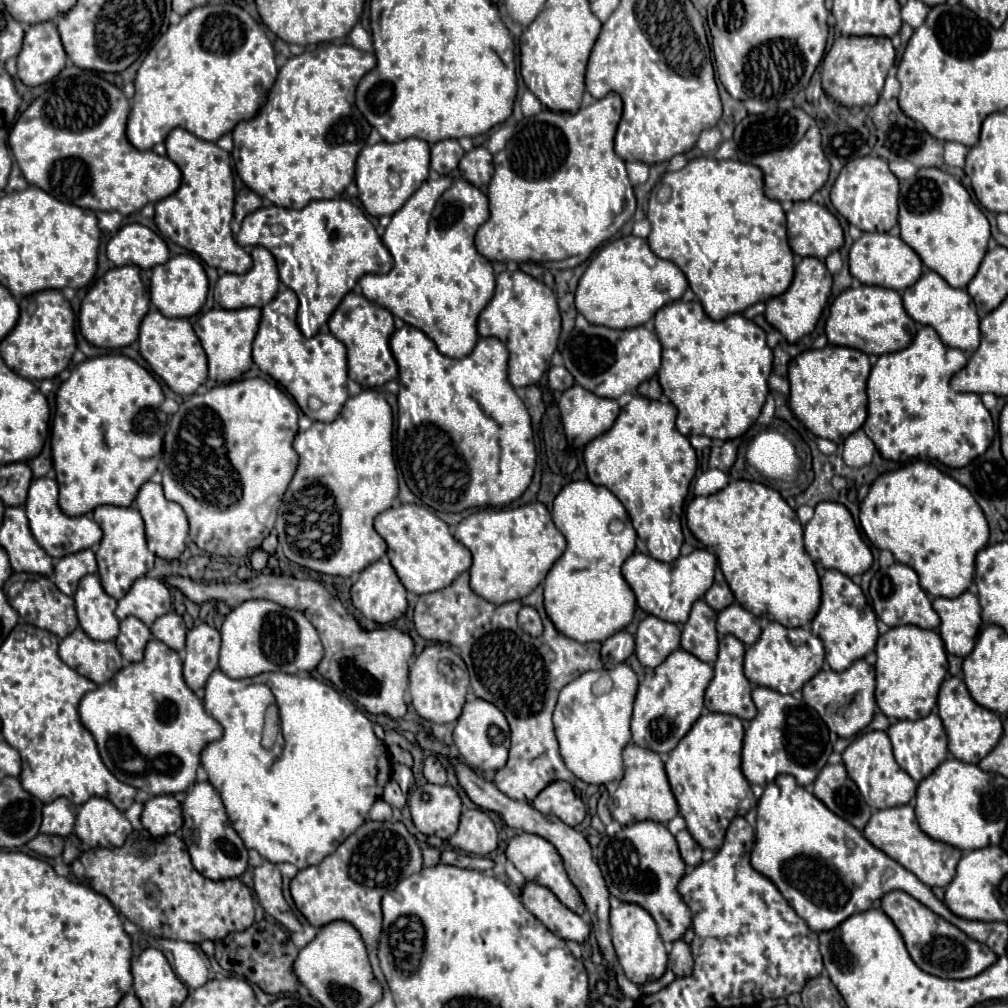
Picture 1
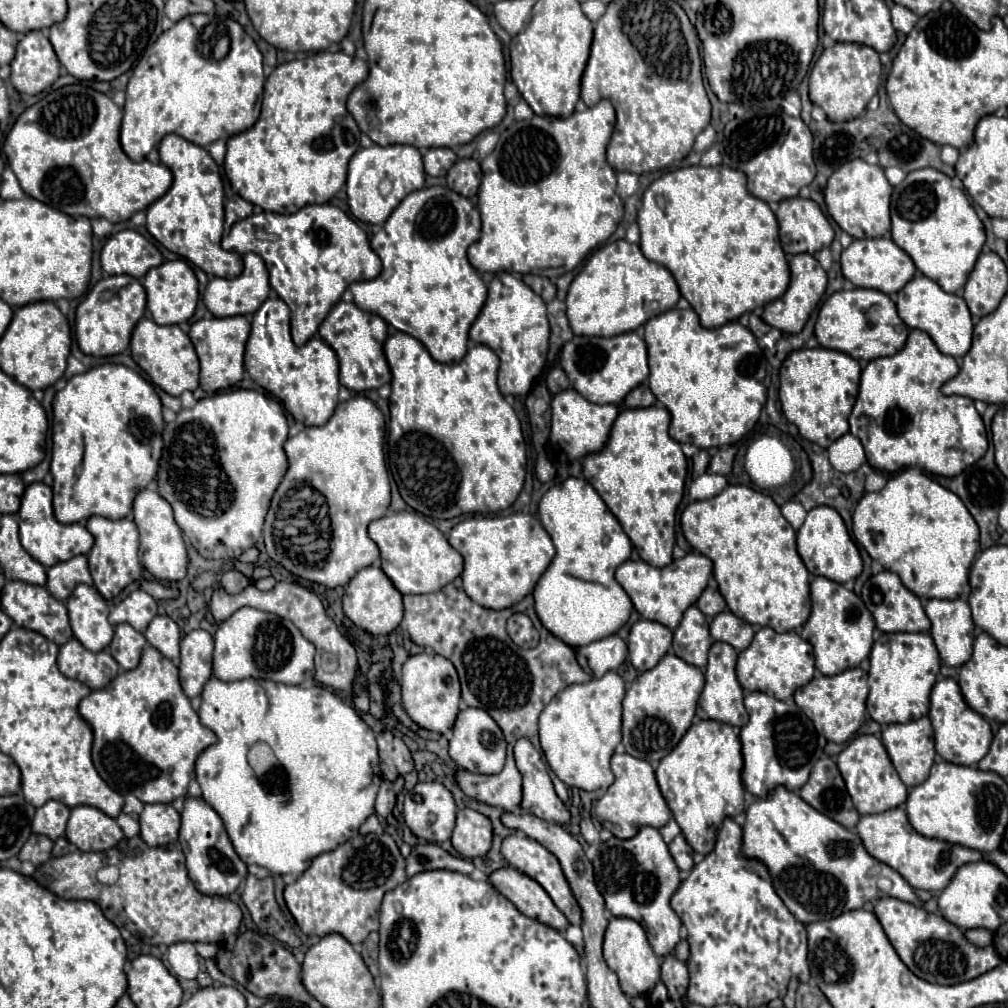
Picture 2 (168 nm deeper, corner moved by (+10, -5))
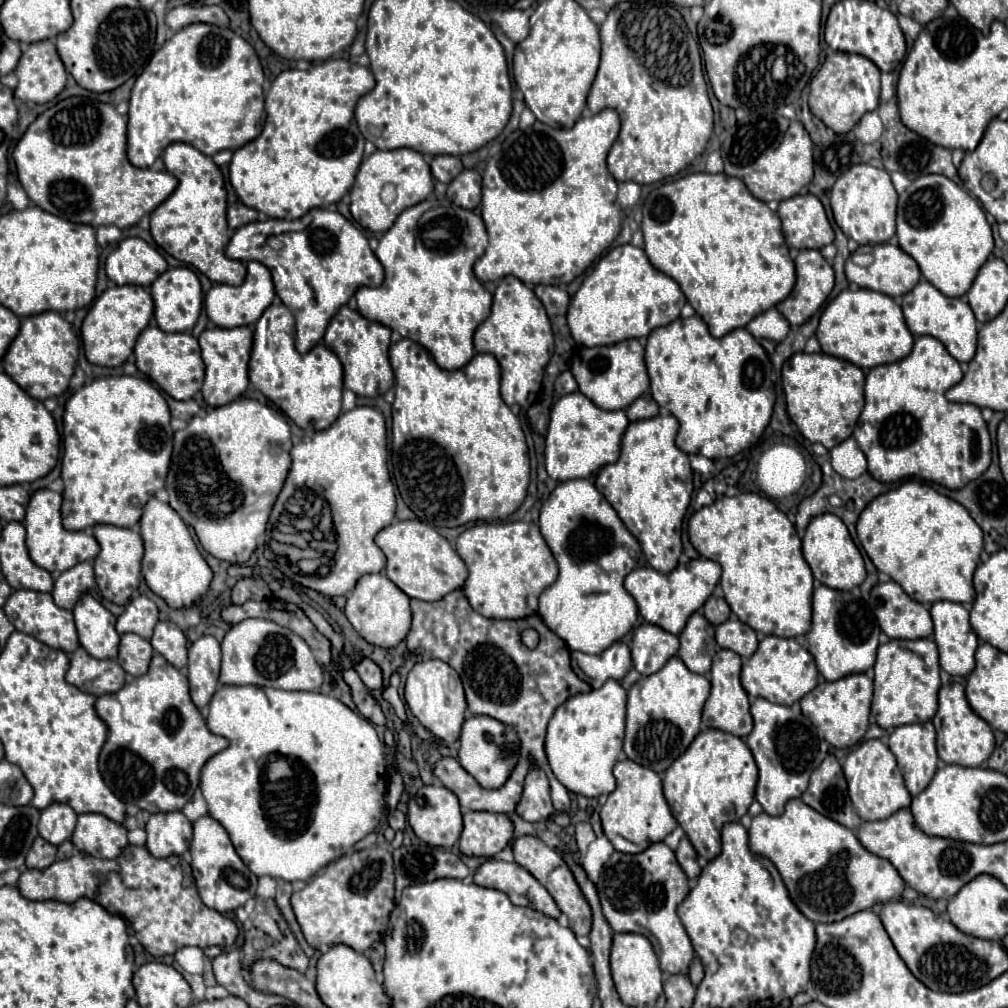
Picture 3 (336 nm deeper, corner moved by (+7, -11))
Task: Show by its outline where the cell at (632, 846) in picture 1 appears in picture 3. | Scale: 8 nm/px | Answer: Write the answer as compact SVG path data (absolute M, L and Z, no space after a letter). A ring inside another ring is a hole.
M653 843L637 855L613 853L599 881L595 883L603 907L603 915L615 933L645 935L659 957L659 965L667 973L687 973L695 959L691 939L677 917L677 905L687 897L687 875L679 867L675 853L665 843Z

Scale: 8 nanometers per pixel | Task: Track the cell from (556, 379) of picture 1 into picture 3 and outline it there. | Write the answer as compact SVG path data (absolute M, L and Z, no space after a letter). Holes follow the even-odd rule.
M563 371L563 373L557 377L557 381L555 381L555 391L557 391L557 395L565 395L565 393L577 391L577 381L575 381L575 377L573 377L571 371Z

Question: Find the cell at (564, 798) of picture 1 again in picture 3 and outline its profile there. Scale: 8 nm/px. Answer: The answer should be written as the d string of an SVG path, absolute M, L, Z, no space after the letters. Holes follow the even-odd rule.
M531 769L529 777L525 777L525 789L523 797L517 805L517 813L525 821L545 821L549 815L553 815L553 805L549 797L549 781L547 775L541 769Z

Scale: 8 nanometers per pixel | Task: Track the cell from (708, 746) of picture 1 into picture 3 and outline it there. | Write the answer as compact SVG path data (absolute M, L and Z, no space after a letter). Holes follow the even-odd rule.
M701 731L689 749L673 761L663 777L663 793L671 805L677 823L687 833L691 845L707 861L721 853L721 827L727 821L739 821L755 799L757 763L743 739L719 731Z

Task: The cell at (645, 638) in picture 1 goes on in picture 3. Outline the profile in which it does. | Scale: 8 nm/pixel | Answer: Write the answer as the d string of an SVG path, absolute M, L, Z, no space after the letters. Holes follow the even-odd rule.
M643 623L633 633L631 643L631 655L633 655L633 667L643 675L653 675L657 669L661 669L679 649L677 635L651 625Z

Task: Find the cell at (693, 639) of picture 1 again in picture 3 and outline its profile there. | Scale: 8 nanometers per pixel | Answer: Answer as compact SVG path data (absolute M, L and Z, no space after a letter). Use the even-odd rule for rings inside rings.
M693 613L679 635L681 647L679 657L693 673L707 673L711 669L711 659L717 653L715 627L705 621L701 613Z

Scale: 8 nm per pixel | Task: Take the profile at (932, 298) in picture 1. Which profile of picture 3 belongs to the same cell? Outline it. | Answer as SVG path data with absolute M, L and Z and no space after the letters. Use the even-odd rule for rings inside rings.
M919 281L901 301L901 309L907 321L907 327L913 335L931 335L939 339L947 351L961 363L967 363L973 359L977 349L977 321L973 311L965 301L951 299L943 295L939 289L935 289L929 281Z

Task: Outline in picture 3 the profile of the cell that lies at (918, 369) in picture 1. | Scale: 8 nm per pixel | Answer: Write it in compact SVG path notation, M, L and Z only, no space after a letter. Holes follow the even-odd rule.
M919 337L905 359L869 371L865 407L853 439L861 445L873 479L895 483L905 477L919 477L947 489L961 489L987 471L991 437L981 409L945 399L945 391L959 383L961 377L959 361L935 337Z

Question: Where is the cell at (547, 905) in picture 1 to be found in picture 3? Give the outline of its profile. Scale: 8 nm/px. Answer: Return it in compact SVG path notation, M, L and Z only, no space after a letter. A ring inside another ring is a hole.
M487 859L473 875L475 885L499 889L509 895L515 905L531 905L533 909L557 919L561 915L557 903L549 895L549 891L521 865Z

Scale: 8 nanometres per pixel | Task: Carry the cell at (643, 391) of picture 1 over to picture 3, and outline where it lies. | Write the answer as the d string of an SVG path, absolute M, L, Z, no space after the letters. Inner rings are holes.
M643 393L637 401L631 403L631 407L627 409L627 417L629 421L639 421L639 419L651 419L659 413L659 405L653 401L651 393Z

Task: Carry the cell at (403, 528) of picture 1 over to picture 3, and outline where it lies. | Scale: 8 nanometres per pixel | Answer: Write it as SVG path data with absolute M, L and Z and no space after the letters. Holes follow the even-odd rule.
M419 519L391 523L377 533L375 543L387 557L387 577L409 597L421 601L439 601L447 593L459 589L467 579L467 567L451 543L429 523Z

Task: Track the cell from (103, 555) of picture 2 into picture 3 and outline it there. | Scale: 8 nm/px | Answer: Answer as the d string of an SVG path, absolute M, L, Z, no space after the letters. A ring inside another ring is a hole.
M95 525L93 535L101 545L99 555L95 557L95 581L101 595L117 605L127 605L131 595L137 591L141 581L141 557L143 557L143 539L133 529L123 529L115 525Z

